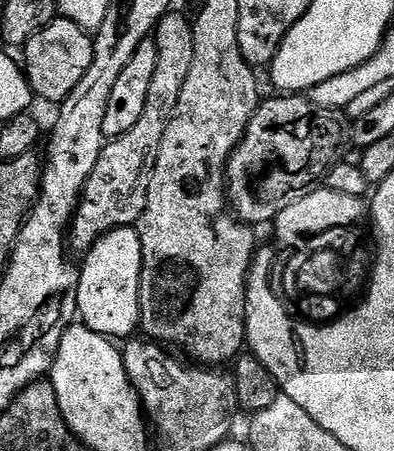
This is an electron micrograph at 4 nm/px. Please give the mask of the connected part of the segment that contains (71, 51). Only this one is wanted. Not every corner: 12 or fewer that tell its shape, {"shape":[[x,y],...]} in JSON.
{"shape":[[56,18],[25,44],[39,101],[58,106],[92,66],[91,33]]}

